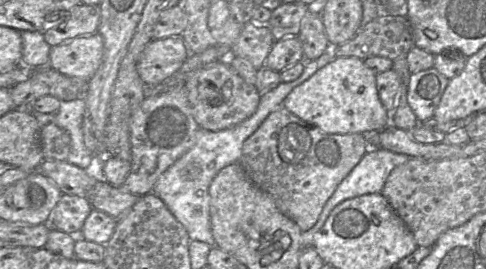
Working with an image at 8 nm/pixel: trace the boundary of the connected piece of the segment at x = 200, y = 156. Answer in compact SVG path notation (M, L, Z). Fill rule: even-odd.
M328 45L327 50L319 56L317 59L304 62L304 69L301 75L291 82L280 82L275 88L265 91L260 95L260 101L256 111L246 120L241 123L221 131L209 131L203 128L199 128L194 145L184 153L173 165L171 165L164 173L160 175L153 191L166 205L169 211L173 214L178 222L180 222L186 229L189 239L191 241L196 240L204 242L212 247L216 246L210 224L210 202L209 202L209 186L217 175L217 173L224 167L238 163L242 147L246 139L248 139L267 118L267 116L276 108L282 106L285 97L296 86L307 80L317 70L331 62L334 58L334 47L339 45Z

